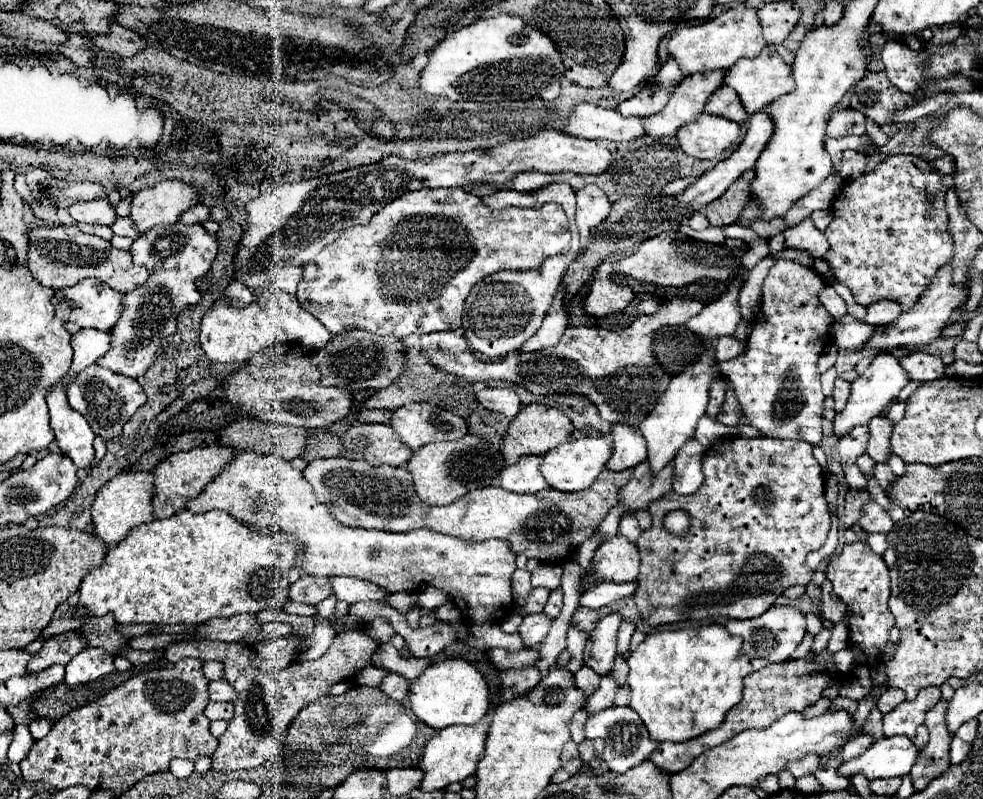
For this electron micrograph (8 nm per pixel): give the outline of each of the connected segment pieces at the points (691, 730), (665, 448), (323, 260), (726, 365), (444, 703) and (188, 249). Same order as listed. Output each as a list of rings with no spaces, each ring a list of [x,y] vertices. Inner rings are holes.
[[[710,624],[688,630],[666,630],[646,636],[646,640],[628,658],[628,686],[630,686],[630,708],[638,712],[648,734],[656,742],[688,742],[708,730],[718,728],[726,712],[742,700],[742,680],[752,674],[752,664],[740,654],[742,638],[726,632],[724,626]]]
[[[704,346],[698,356],[698,362],[690,364],[680,376],[672,378],[666,392],[660,396],[656,408],[638,426],[642,436],[648,442],[648,462],[650,462],[650,470],[654,474],[660,472],[666,464],[670,464],[674,460],[676,452],[680,450],[680,446],[684,442],[694,438],[696,422],[706,414],[708,386],[714,380],[714,374],[718,374],[718,368],[714,372],[710,372],[712,362],[714,362],[714,346]]]
[[[424,190],[424,192],[408,192],[400,198],[394,198],[388,206],[380,208],[370,224],[364,226],[352,226],[340,234],[338,240],[334,240],[330,246],[326,246],[312,262],[304,264],[304,276],[298,284],[296,298],[304,310],[308,310],[314,318],[318,318],[332,334],[340,334],[342,330],[358,328],[366,330],[378,336],[398,336],[404,338],[408,334],[430,334],[440,330],[458,330],[462,326],[462,312],[464,312],[464,300],[470,292],[470,288],[480,282],[482,278],[498,272],[498,270],[532,270],[538,268],[544,258],[564,252],[570,246],[570,230],[564,210],[558,204],[544,204],[540,208],[506,208],[506,210],[492,210],[482,204],[482,200],[474,194],[460,194],[458,202],[450,200],[446,204],[436,204],[436,190]]]
[[[778,260],[762,284],[762,308],[756,316],[758,320],[754,320],[752,336],[748,338],[744,354],[720,362],[720,372],[726,380],[730,380],[744,416],[750,420],[750,426],[758,428],[760,436],[764,438],[804,440],[812,446],[818,446],[822,440],[824,394],[820,388],[820,372],[816,360],[832,344],[832,316],[822,308],[818,300],[818,292],[824,286],[824,280],[812,268],[804,268],[792,260]]]
[[[438,660],[410,684],[410,708],[430,728],[442,730],[452,724],[476,724],[490,708],[488,684],[466,660]]]
[[[176,224],[168,228],[152,228],[142,238],[134,240],[132,258],[136,264],[148,268],[148,282],[130,290],[122,298],[122,318],[112,328],[110,350],[96,360],[98,366],[114,370],[114,374],[138,378],[156,360],[162,344],[176,334],[178,314],[182,308],[200,302],[196,280],[204,276],[218,252],[216,236],[208,234],[202,224]]]

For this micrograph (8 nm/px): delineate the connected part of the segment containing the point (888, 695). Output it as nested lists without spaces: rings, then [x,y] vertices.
[[[888,688],[880,700],[878,700],[878,710],[882,714],[888,714],[890,710],[894,710],[900,702],[904,702],[904,692],[900,688]]]

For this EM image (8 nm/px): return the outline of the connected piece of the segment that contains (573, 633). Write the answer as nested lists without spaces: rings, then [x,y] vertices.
[[[570,626],[568,630],[568,652],[572,654],[574,660],[578,660],[578,654],[584,650],[584,644],[588,642],[588,634],[576,626]]]

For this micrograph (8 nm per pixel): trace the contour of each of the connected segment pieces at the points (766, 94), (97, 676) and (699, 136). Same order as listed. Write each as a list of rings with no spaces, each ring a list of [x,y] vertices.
[[[766,46],[766,48],[764,48],[756,58],[752,58],[752,60],[748,60],[748,58],[738,60],[736,66],[732,66],[732,68],[728,70],[726,82],[728,82],[728,86],[732,86],[732,88],[738,92],[744,108],[746,108],[750,114],[764,110],[764,106],[768,106],[768,102],[774,102],[776,98],[780,98],[780,96],[784,96],[784,94],[788,94],[788,92],[794,90],[792,68],[780,58],[778,52],[776,52],[774,48],[770,48],[770,46]]]
[[[85,648],[65,667],[64,682],[69,686],[90,684],[116,672],[114,656],[104,648]]]
[[[700,114],[694,122],[684,124],[676,138],[680,148],[696,158],[718,158],[724,150],[728,150],[740,136],[740,126],[732,120],[714,116],[714,114]]]

